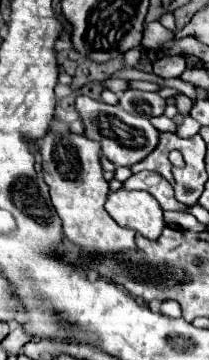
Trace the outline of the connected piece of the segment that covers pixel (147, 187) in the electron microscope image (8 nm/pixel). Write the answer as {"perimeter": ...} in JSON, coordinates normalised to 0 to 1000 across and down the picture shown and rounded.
{"perimeter":[[[675,475],[636,492],[617,492],[598,508],[589,508],[598,525],[684,525],[703,536],[722,536],[780,586],[885,586],[895,575],[876,564],[856,564],[828,542],[828,519],[809,514],[799,497],[780,497],[770,486],[742,486],[742,481],[703,481],[703,475]]]}

